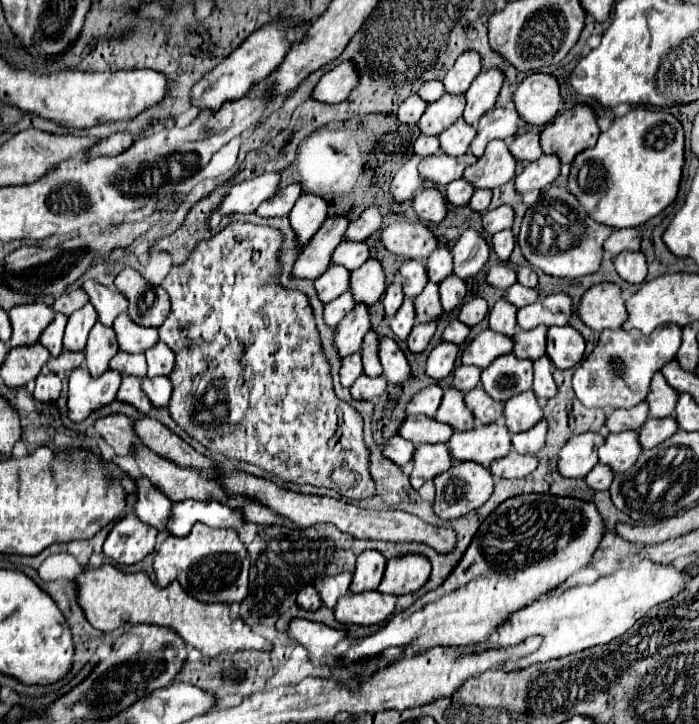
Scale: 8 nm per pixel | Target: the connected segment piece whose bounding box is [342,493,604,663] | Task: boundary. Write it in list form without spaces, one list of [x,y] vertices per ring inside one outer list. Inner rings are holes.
[[[524,493],[524,495],[510,497],[510,499],[502,501],[502,503],[486,517],[486,521],[478,527],[478,531],[476,531],[472,543],[468,545],[468,549],[466,549],[464,555],[462,555],[462,559],[458,561],[456,571],[452,571],[452,573],[448,575],[448,581],[444,581],[444,585],[438,585],[436,589],[428,591],[428,593],[422,595],[418,601],[414,601],[414,605],[412,605],[410,609],[406,609],[406,611],[394,615],[380,631],[376,631],[376,633],[370,635],[370,637],[364,637],[360,645],[348,649],[348,651],[342,655],[342,659],[344,659],[344,663],[352,663],[352,661],[358,661],[358,659],[364,659],[364,657],[380,655],[380,653],[386,651],[388,647],[396,647],[396,645],[410,647],[410,649],[408,649],[410,653],[418,653],[418,651],[422,651],[422,649],[432,649],[432,647],[436,647],[436,645],[444,645],[444,647],[464,647],[464,645],[474,645],[474,643],[478,643],[478,641],[486,641],[492,633],[496,633],[496,629],[500,629],[500,625],[504,625],[504,621],[506,621],[512,613],[516,613],[518,609],[524,609],[526,605],[530,605],[532,601],[536,601],[540,595],[546,595],[548,591],[552,591],[552,589],[556,589],[558,585],[562,585],[570,575],[574,575],[574,573],[578,573],[580,569],[588,567],[588,563],[590,563],[592,557],[594,557],[594,551],[596,551],[596,549],[600,547],[600,543],[602,543],[602,537],[604,537],[604,519],[602,519],[602,515],[598,513],[598,507],[596,507],[594,501],[576,499],[576,497],[558,497],[558,495],[550,495],[550,493]]]

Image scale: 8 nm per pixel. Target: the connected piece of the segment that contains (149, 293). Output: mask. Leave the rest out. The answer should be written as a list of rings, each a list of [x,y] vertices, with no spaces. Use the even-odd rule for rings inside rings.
[[[124,267],[114,283],[130,301],[128,315],[132,321],[148,327],[160,327],[164,323],[170,313],[170,301],[160,285],[152,285],[132,267]]]

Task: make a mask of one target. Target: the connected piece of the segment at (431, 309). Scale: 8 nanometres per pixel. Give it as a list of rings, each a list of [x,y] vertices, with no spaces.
[[[426,283],[424,291],[416,297],[416,321],[424,323],[434,317],[442,315],[442,305],[440,305],[440,291],[436,283]]]

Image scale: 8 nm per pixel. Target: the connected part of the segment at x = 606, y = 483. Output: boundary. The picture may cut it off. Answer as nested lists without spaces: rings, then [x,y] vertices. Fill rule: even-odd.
[[[596,465],[584,479],[588,483],[588,487],[596,489],[596,491],[606,491],[612,485],[612,477],[616,473],[612,473],[612,469],[608,469],[608,465]]]

